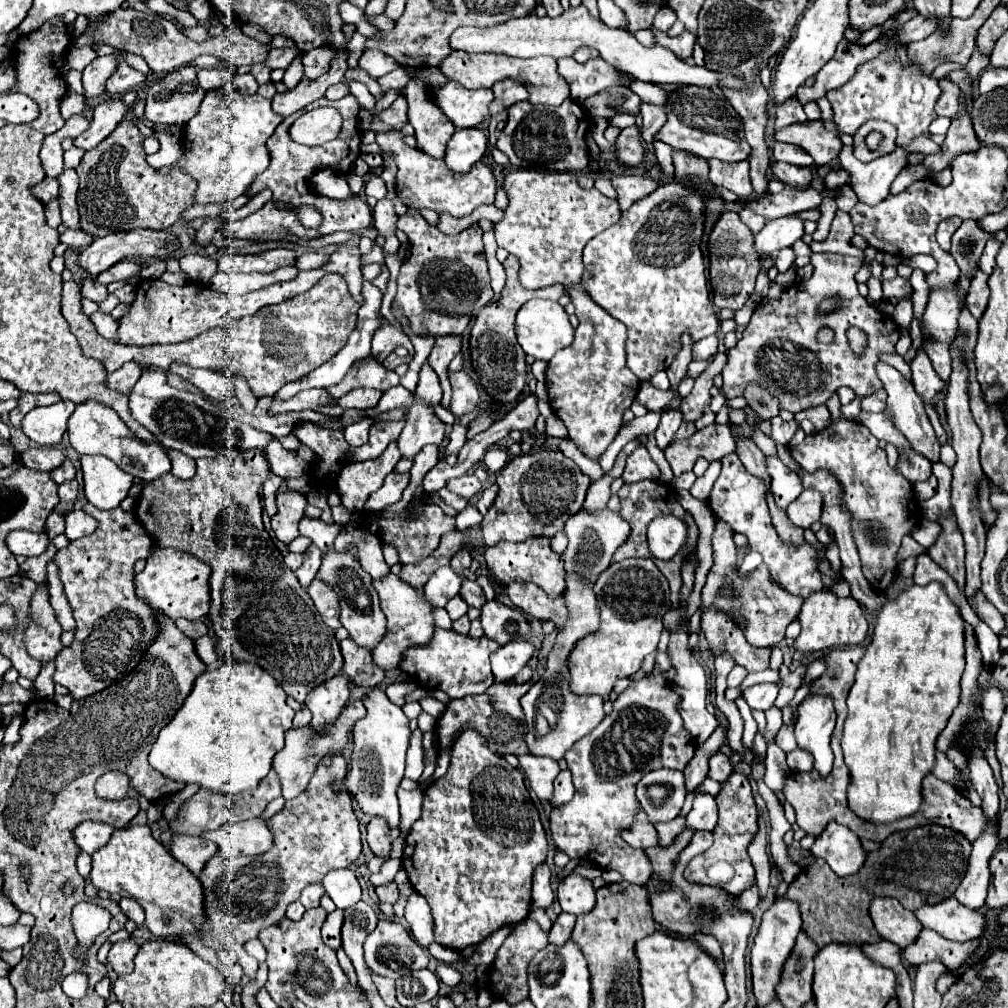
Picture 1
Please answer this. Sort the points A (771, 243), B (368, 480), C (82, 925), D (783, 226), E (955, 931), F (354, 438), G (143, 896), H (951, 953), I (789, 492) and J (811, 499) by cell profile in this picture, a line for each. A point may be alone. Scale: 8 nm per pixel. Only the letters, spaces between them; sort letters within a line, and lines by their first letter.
A D
B
C
E
F
G
H
I
J

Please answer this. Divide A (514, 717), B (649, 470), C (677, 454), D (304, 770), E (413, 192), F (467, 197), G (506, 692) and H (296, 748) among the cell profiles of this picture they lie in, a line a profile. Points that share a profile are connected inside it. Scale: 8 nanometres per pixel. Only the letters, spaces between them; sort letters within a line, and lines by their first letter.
A G
B
C
D H
E F

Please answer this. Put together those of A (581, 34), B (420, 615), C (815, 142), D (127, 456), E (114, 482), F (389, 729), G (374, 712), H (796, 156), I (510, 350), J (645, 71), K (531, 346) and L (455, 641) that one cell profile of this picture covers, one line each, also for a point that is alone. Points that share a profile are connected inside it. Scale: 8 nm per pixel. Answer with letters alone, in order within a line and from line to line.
A J
B
C
D
E
F G
H
I
K
L

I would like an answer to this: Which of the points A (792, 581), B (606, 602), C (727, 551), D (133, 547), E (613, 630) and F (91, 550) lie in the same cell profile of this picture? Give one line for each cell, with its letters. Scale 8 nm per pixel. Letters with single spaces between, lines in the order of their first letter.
A
B E
C
D F

